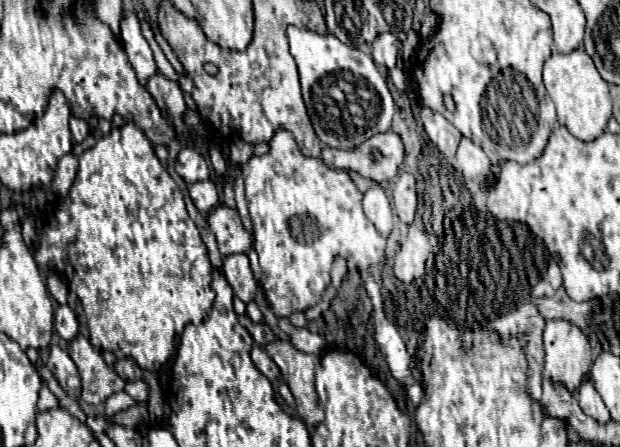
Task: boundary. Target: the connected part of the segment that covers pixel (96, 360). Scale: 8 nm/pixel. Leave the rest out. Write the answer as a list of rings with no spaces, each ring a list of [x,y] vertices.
[[[77,334],[67,344],[69,356],[73,356],[73,362],[81,376],[81,398],[85,402],[98,405],[105,402],[105,398],[113,392],[123,391],[125,380],[121,380],[113,368],[109,368],[103,362],[101,352],[93,350],[89,340],[83,334]]]

